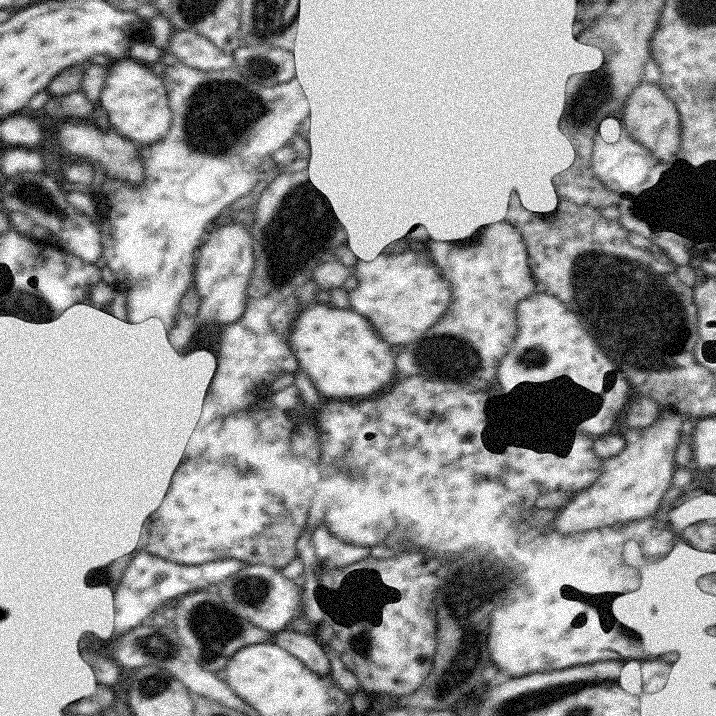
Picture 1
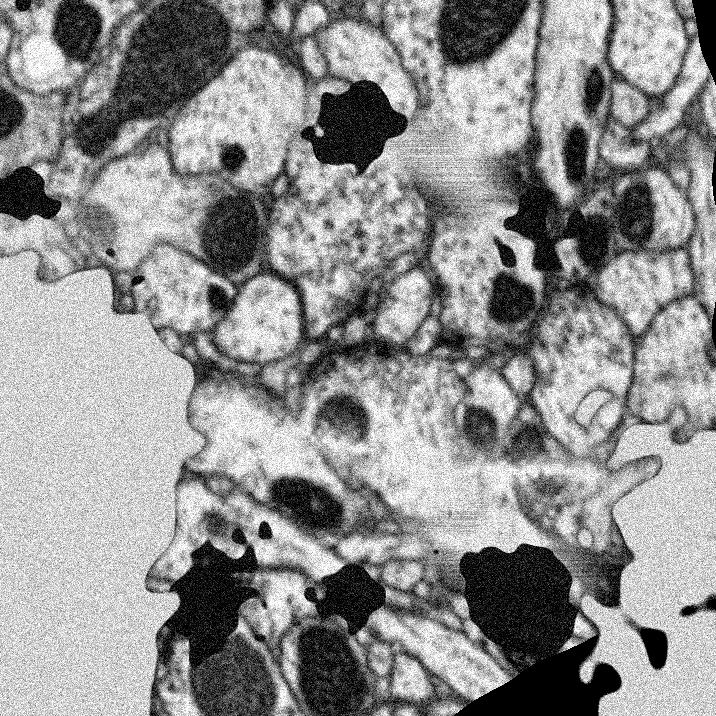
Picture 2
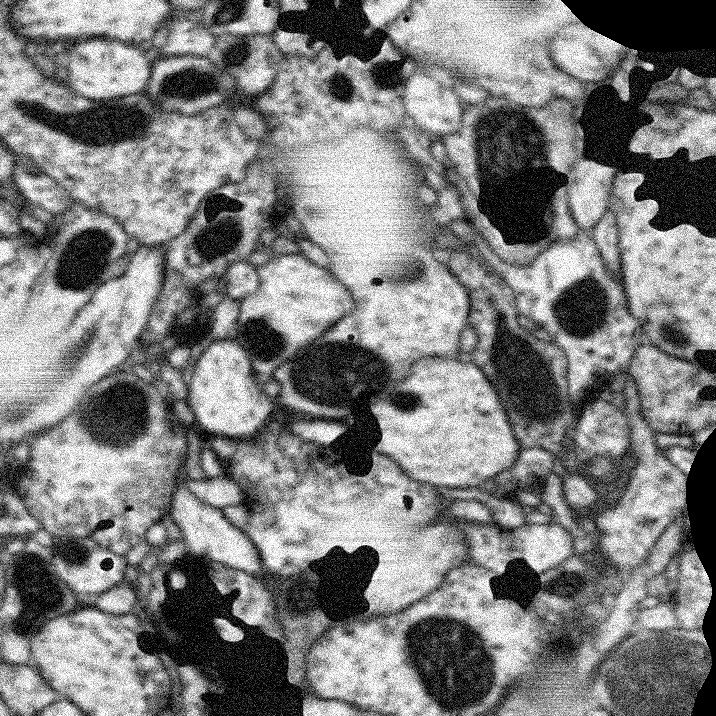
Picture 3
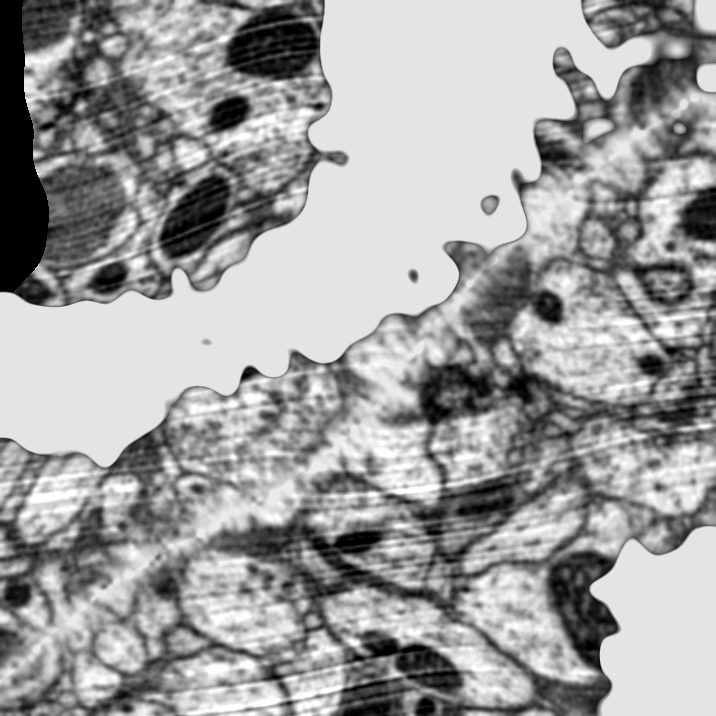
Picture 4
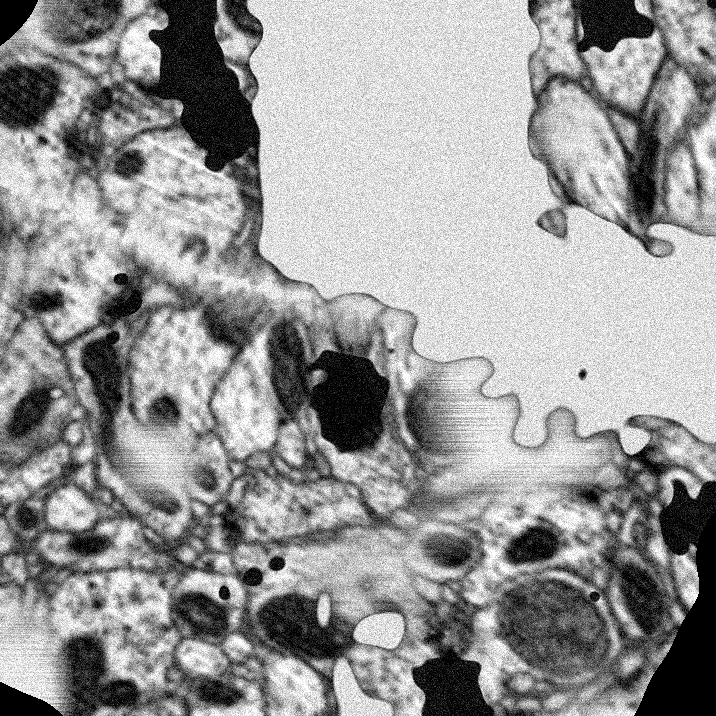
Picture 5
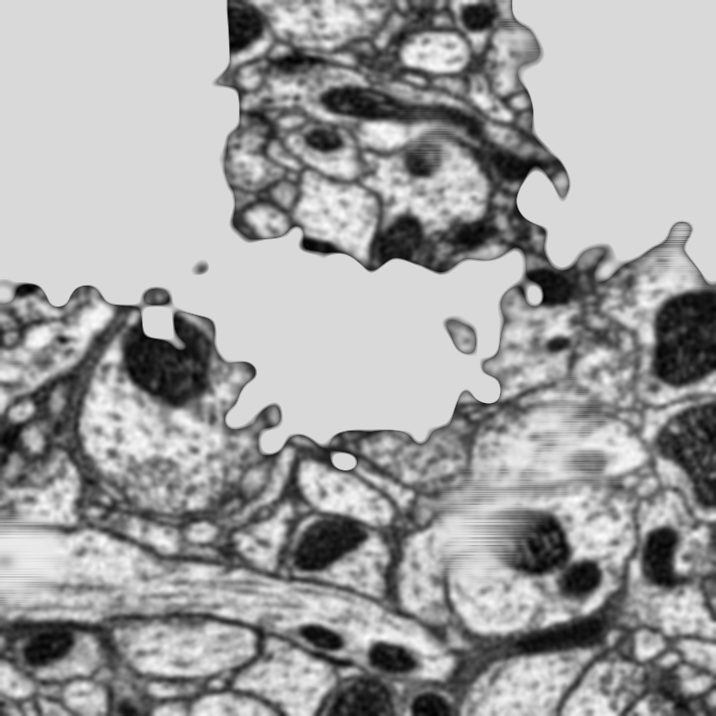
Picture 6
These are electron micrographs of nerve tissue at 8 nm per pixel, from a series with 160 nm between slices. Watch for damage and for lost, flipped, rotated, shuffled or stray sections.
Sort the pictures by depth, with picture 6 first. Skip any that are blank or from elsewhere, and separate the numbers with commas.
6, 5, 4, 3, 2, 1

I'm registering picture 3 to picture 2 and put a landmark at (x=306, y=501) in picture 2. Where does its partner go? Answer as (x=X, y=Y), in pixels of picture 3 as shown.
(x=82, y=341)

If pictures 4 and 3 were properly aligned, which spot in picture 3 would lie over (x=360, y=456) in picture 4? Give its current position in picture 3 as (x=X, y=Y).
(x=205, y=538)

